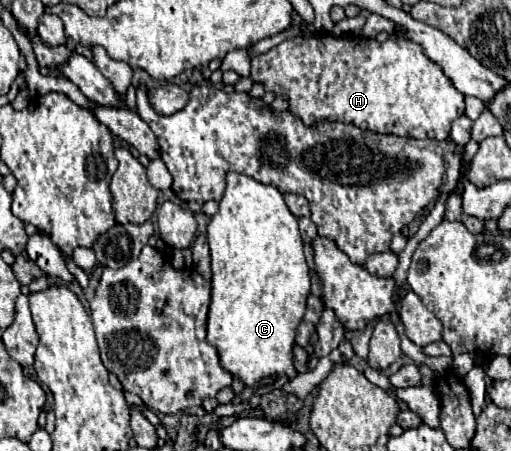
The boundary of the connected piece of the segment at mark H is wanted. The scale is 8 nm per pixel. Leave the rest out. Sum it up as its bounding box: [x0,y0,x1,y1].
[250,34,464,140]

